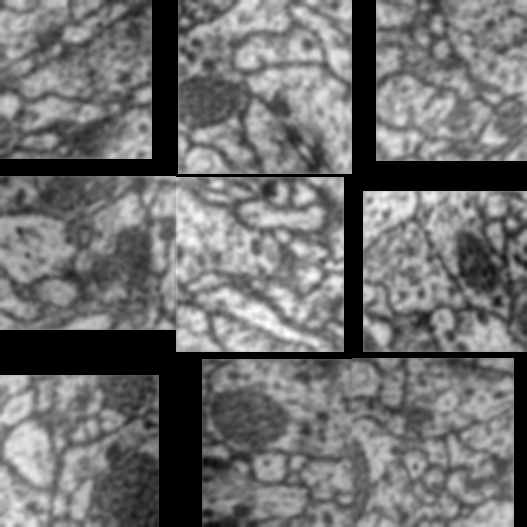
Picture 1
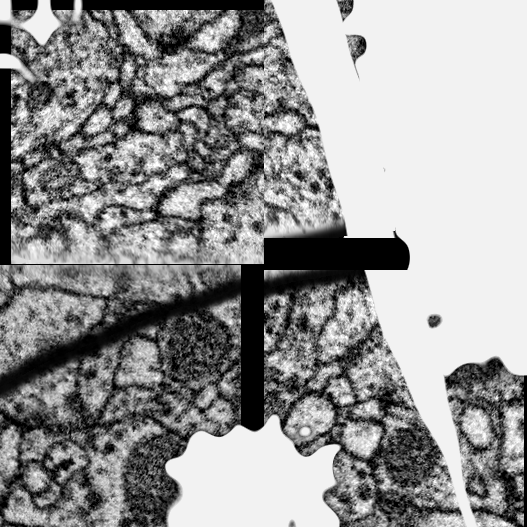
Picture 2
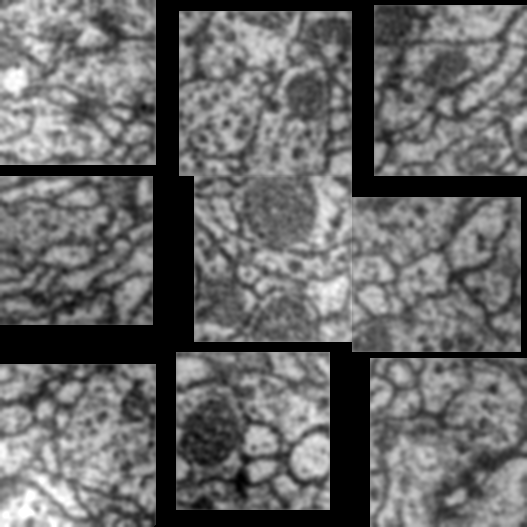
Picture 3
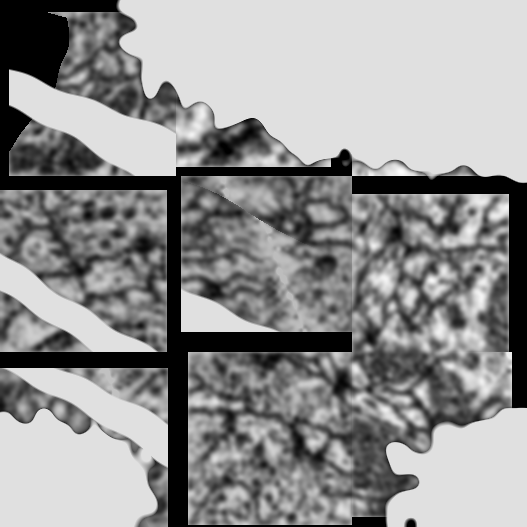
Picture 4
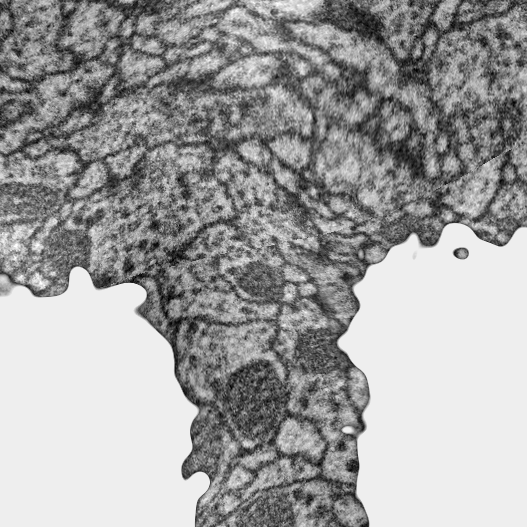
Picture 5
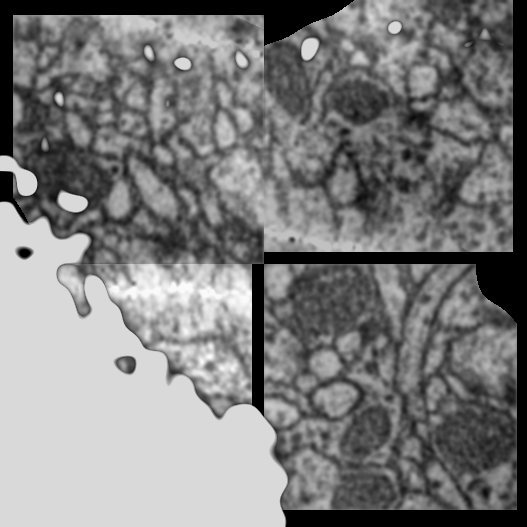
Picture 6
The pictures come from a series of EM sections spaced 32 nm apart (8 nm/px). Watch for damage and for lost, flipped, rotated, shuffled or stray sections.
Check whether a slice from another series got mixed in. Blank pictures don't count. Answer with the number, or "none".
none

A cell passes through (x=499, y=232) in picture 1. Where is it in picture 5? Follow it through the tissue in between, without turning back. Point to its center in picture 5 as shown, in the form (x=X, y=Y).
(x=289, y=290)

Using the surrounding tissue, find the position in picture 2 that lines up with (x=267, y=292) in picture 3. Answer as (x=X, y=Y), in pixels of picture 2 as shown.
(x=204, y=389)

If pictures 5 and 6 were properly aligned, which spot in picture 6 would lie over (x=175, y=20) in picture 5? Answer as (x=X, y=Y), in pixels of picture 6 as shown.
(x=71, y=112)

